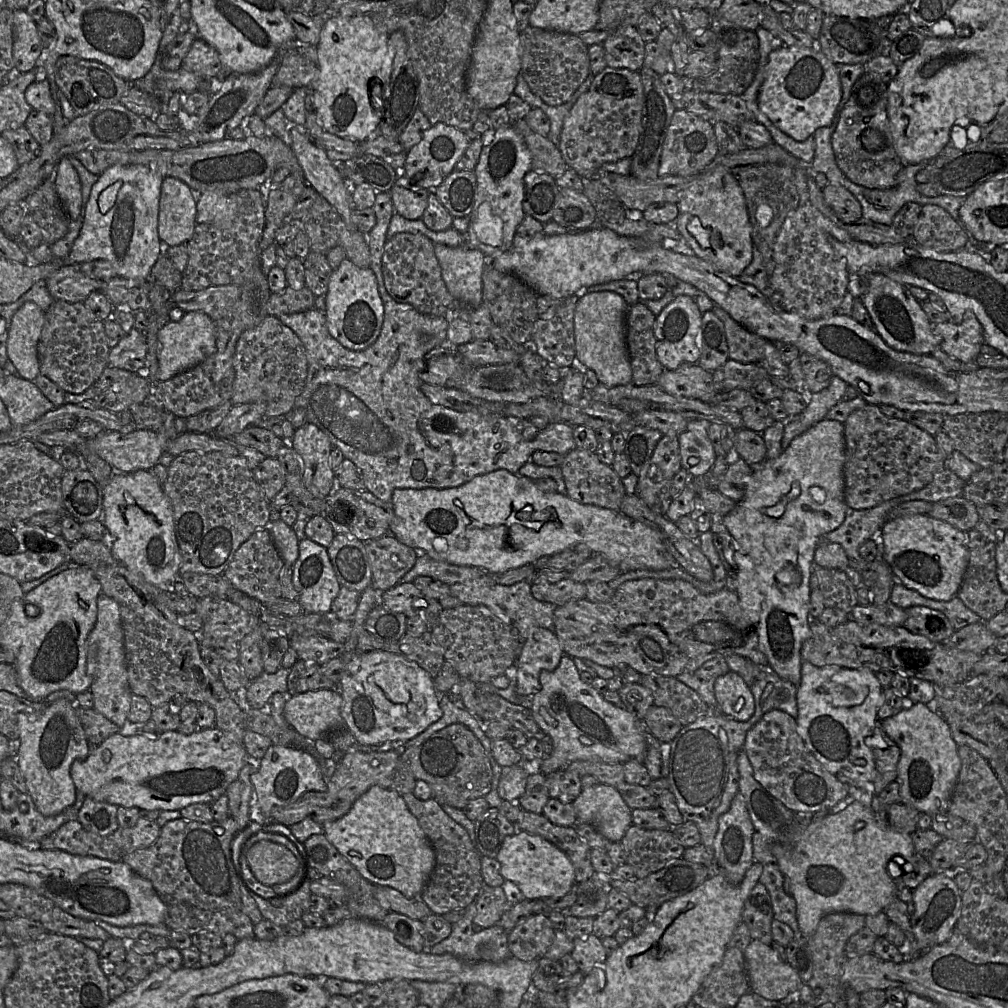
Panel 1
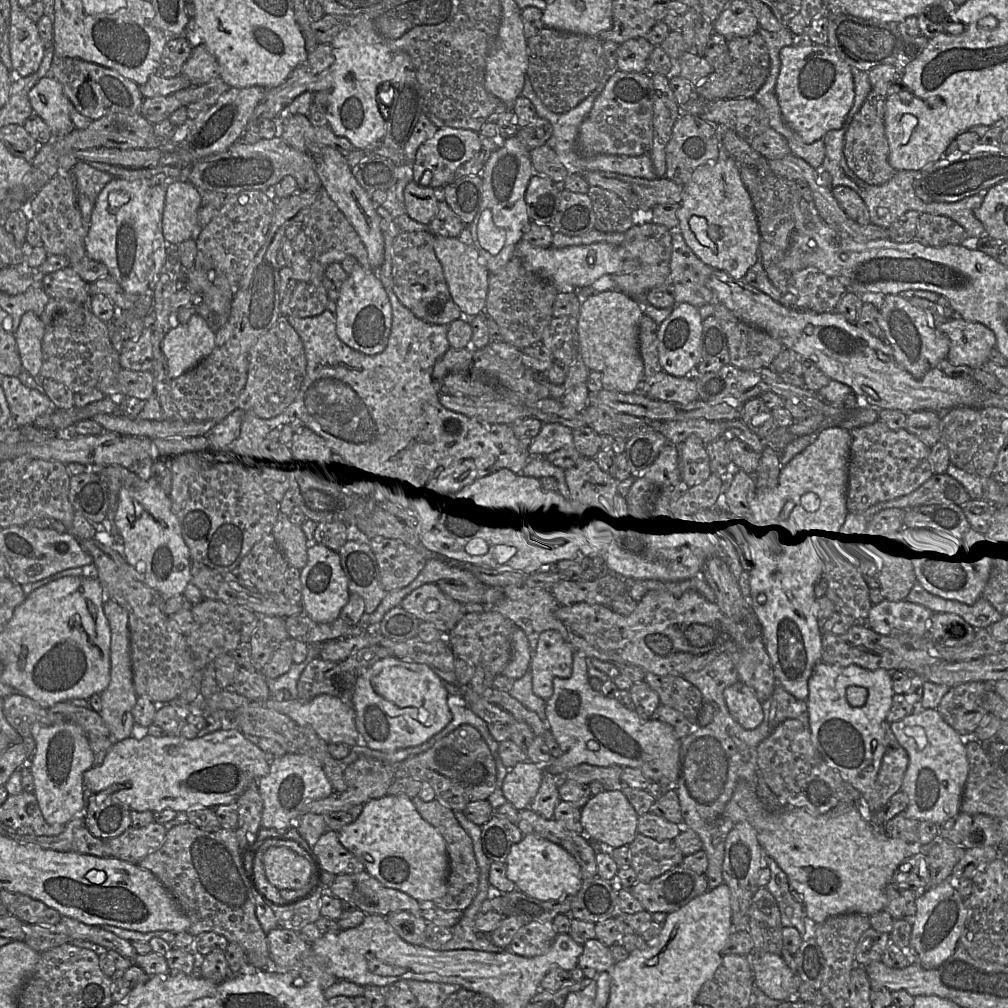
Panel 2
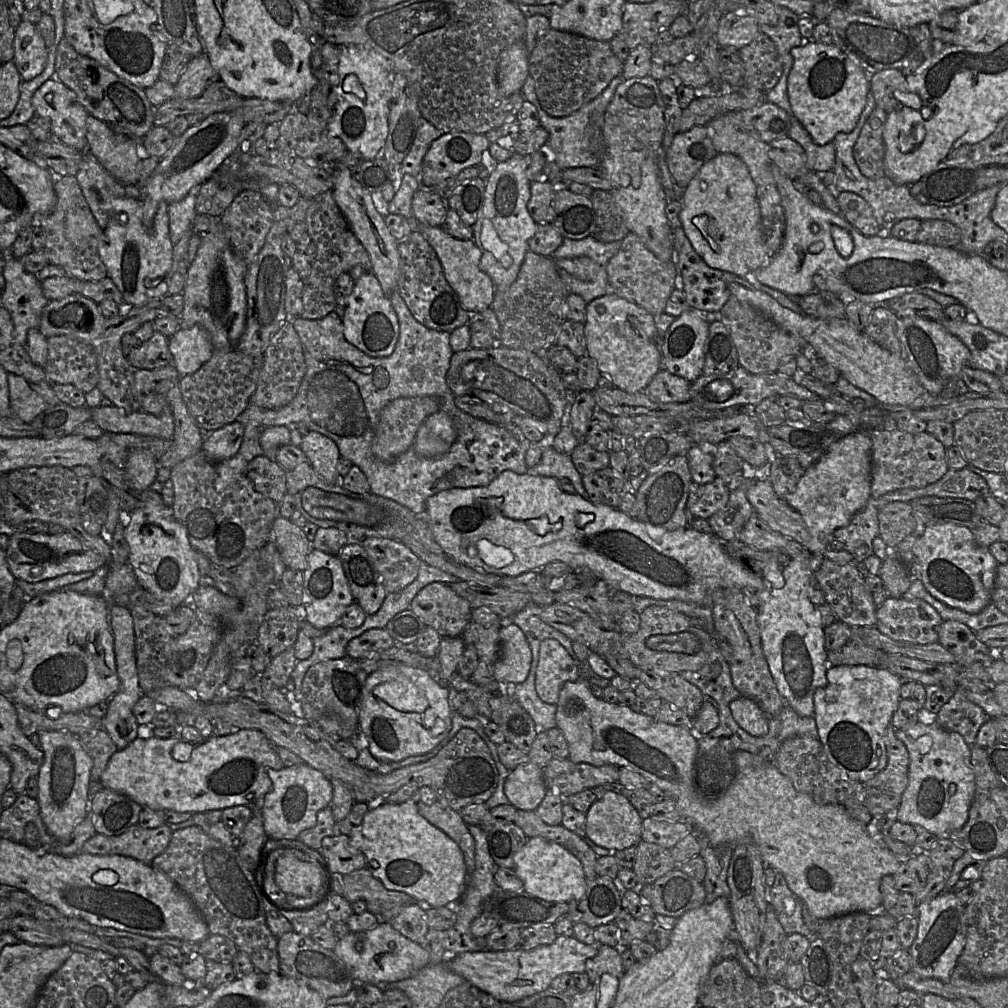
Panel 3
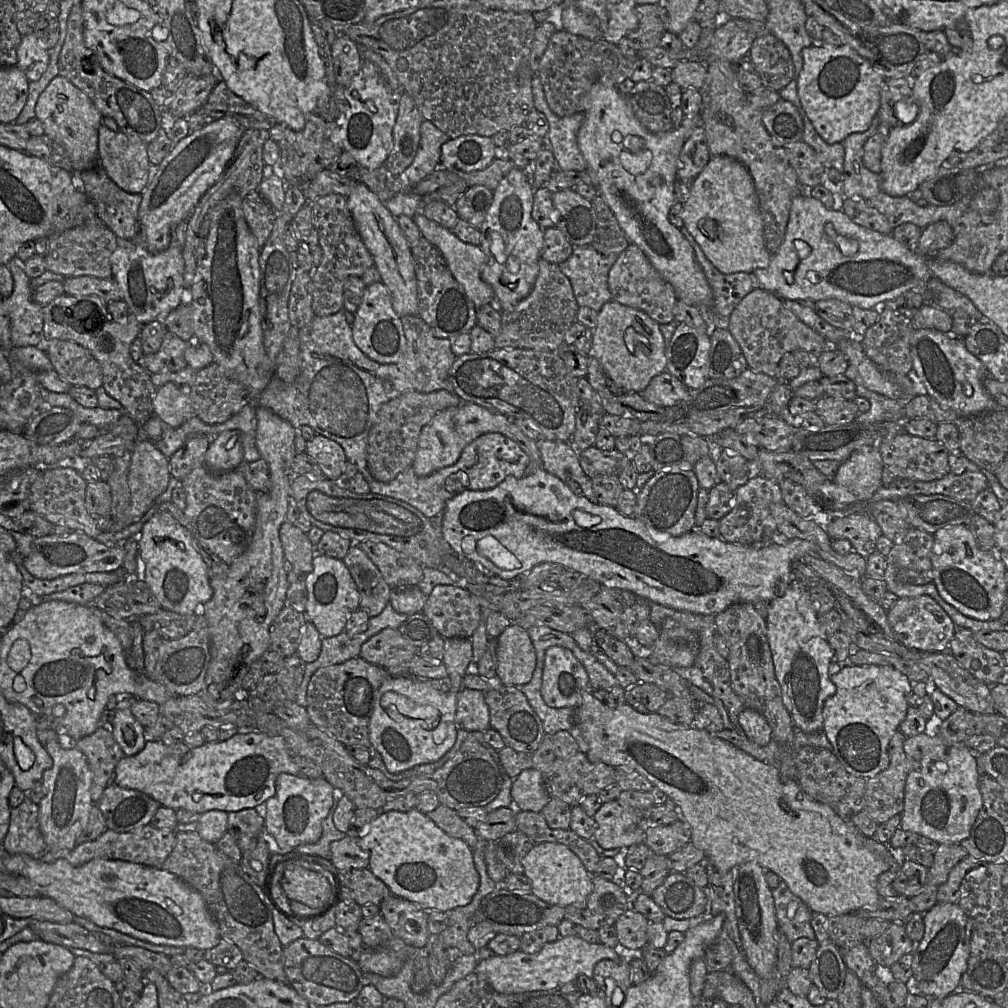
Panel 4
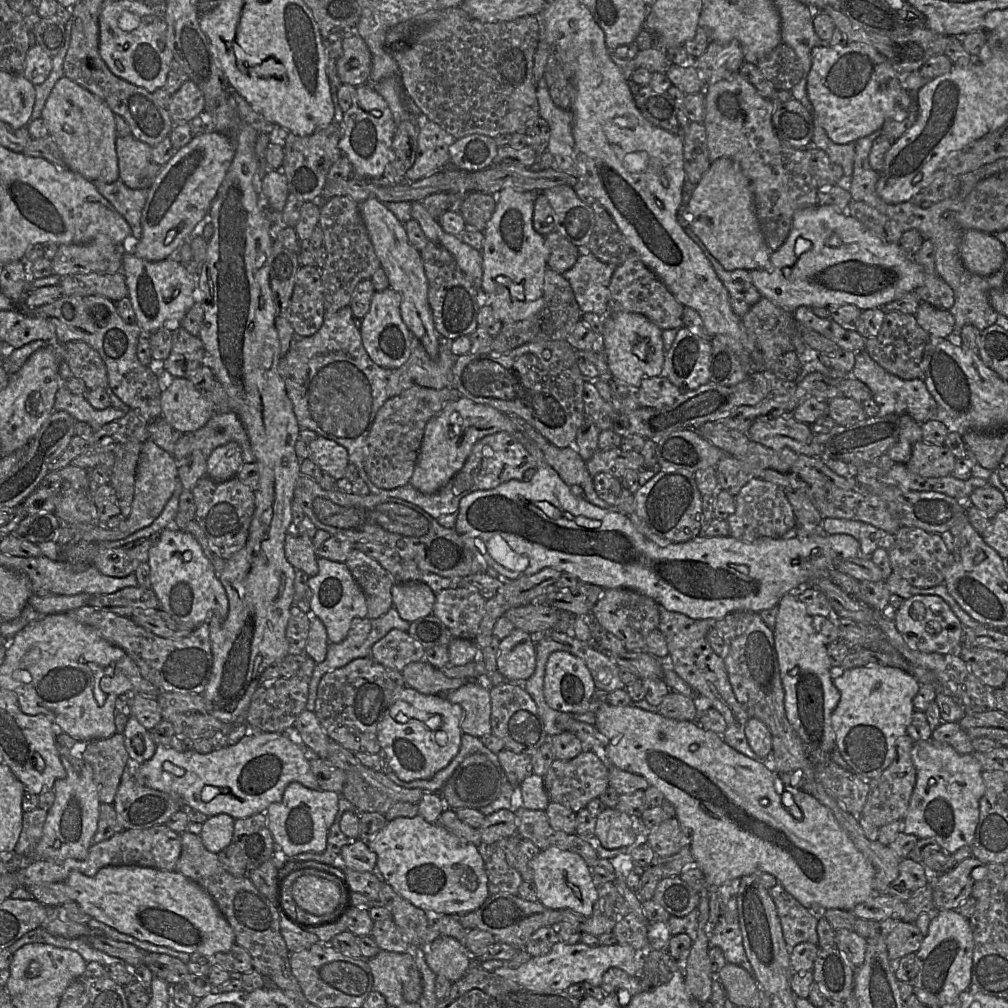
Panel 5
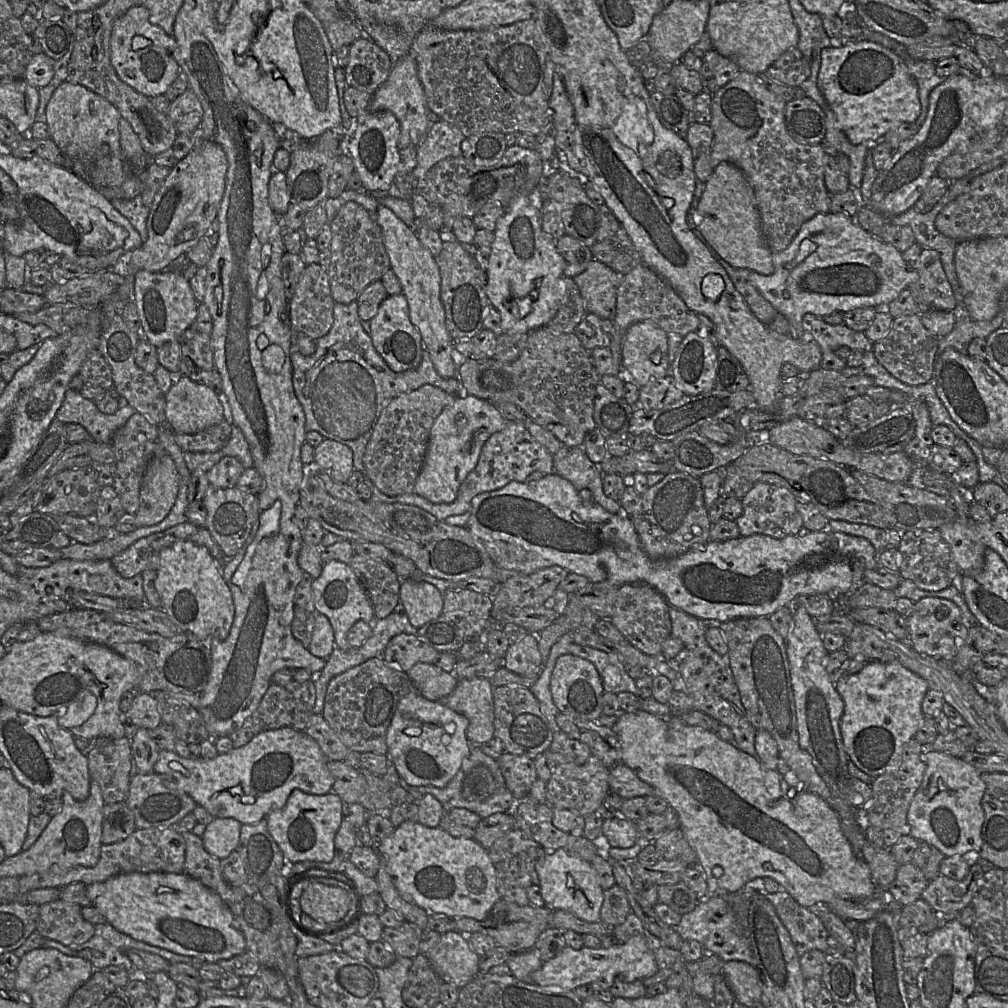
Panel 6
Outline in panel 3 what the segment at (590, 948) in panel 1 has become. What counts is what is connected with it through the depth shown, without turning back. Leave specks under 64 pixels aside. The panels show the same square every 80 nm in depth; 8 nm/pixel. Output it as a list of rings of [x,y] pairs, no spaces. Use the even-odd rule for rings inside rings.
[[[598,945],[598,952],[586,961],[585,972],[592,983],[600,981],[604,973],[615,976],[618,980],[626,972],[622,963],[621,949],[608,945]]]

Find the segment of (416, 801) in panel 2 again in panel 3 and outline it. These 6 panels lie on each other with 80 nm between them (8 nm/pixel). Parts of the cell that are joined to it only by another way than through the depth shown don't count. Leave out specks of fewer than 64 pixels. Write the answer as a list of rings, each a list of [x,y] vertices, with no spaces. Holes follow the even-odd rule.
[[[437,800],[434,804],[427,805],[422,801],[417,802],[418,809],[423,817],[425,817],[431,824],[441,829],[451,839],[453,839],[461,848],[468,876],[473,873],[475,869],[475,841],[468,829],[468,824],[464,822],[458,811],[453,810],[445,804]]]

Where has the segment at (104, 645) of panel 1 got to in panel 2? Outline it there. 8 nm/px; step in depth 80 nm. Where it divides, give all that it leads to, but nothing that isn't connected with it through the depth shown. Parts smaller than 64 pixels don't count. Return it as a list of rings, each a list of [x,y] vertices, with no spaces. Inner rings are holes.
[[[105,598],[103,611],[108,620],[111,631],[110,643],[110,682],[107,688],[101,692],[101,710],[99,716],[110,731],[110,738],[116,742],[131,736],[131,730],[135,721],[131,710],[133,709],[137,694],[133,685],[133,673],[131,662],[131,644],[127,611],[115,600]]]

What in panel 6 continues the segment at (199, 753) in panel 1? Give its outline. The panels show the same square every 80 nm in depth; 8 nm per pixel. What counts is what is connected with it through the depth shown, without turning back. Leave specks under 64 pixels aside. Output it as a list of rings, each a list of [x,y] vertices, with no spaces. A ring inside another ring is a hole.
[[[283,727],[255,734],[246,745],[218,754],[213,759],[186,759],[175,752],[160,750],[154,773],[172,777],[180,790],[214,818],[232,818],[241,824],[255,824],[267,818],[270,812],[282,809],[295,789],[315,795],[331,792],[334,778],[328,769],[328,761],[318,743],[304,731]]]

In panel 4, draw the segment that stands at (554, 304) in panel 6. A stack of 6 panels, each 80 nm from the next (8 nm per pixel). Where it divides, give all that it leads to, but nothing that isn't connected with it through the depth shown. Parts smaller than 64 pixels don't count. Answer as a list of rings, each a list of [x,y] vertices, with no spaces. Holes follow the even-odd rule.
[[[513,168],[493,191],[493,201],[480,228],[480,248],[485,254],[482,279],[495,293],[500,311],[513,311],[532,291],[539,273],[544,230],[533,219],[534,189],[526,173]]]

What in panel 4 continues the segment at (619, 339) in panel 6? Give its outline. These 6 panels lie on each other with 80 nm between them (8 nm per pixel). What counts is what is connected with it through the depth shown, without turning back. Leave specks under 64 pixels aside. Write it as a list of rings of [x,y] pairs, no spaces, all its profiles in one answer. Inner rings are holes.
[[[633,243],[618,256],[608,275],[608,287],[612,300],[645,312],[658,324],[675,320],[673,309],[677,302],[675,291],[653,267],[642,250]]]

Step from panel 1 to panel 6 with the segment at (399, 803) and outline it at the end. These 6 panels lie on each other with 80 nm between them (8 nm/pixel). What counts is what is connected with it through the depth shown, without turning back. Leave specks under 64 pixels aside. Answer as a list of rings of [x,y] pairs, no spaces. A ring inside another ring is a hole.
[[[405,821],[377,845],[394,885],[403,897],[433,916],[484,919],[501,899],[496,869],[485,849],[475,839],[454,837],[440,827]]]

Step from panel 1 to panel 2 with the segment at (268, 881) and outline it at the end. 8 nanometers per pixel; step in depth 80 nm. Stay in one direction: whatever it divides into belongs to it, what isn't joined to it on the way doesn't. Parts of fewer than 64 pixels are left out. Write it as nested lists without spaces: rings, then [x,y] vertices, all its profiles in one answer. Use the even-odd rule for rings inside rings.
[[[273,846],[263,853],[263,867],[267,880],[278,890],[305,889],[302,896],[312,889],[315,874],[310,861],[286,847]]]

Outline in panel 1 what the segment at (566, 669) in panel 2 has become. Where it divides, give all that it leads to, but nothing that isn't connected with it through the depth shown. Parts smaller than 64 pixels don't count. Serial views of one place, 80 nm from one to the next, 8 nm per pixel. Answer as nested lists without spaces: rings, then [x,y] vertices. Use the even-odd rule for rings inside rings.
[[[535,627],[529,630],[515,661],[516,692],[521,697],[533,696],[541,689],[539,675],[543,670],[555,670],[564,655],[556,634]]]

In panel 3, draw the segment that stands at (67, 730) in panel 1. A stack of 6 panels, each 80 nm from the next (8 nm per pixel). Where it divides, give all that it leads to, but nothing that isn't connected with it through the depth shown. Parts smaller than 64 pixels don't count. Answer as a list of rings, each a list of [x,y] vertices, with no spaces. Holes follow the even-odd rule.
[[[44,730],[37,735],[44,753],[44,760],[37,775],[41,817],[51,835],[57,840],[65,840],[90,812],[88,791],[93,761],[80,739],[69,732]]]

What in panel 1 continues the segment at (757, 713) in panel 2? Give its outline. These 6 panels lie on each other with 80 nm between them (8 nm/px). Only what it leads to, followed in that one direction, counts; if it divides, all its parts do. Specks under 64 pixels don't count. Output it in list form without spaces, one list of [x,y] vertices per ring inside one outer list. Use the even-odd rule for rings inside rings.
[[[731,670],[714,683],[715,697],[721,712],[737,721],[748,721],[755,712],[750,686]]]

